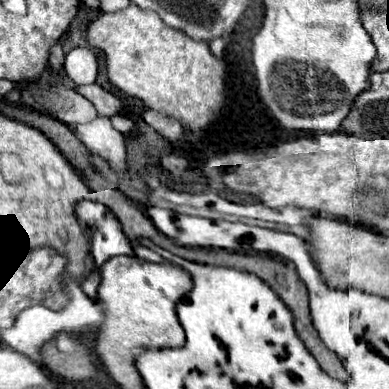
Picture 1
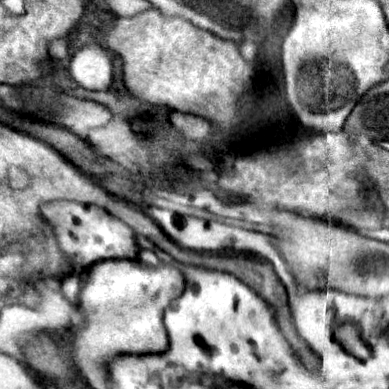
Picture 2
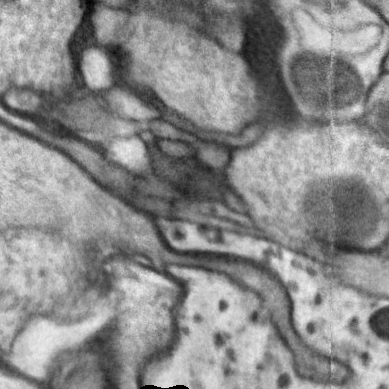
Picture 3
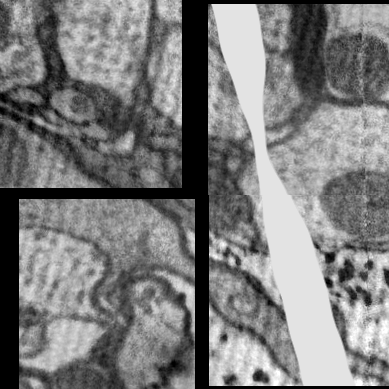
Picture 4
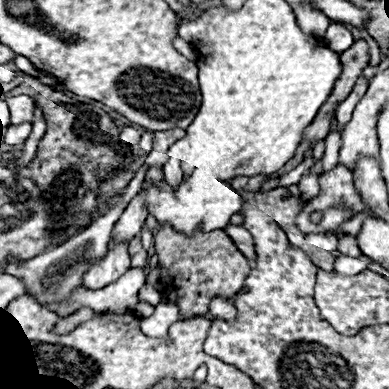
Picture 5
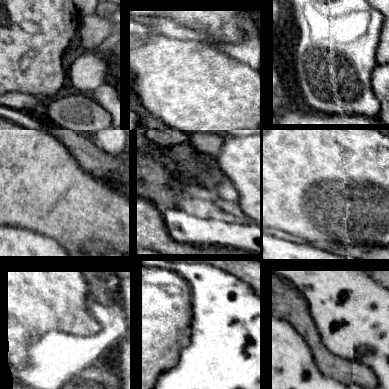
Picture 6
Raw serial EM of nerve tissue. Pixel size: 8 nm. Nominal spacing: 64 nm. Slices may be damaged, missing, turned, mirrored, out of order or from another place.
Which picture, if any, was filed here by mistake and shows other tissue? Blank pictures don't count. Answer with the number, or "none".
5

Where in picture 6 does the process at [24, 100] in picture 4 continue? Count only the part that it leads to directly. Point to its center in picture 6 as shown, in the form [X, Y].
[17, 100]

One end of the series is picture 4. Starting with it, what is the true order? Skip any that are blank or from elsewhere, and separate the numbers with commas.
4, 6, 3, 1, 2

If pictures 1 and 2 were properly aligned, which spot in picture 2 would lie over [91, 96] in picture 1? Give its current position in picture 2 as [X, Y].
[105, 101]

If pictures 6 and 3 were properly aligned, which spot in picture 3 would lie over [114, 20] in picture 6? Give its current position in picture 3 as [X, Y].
[126, 11]

